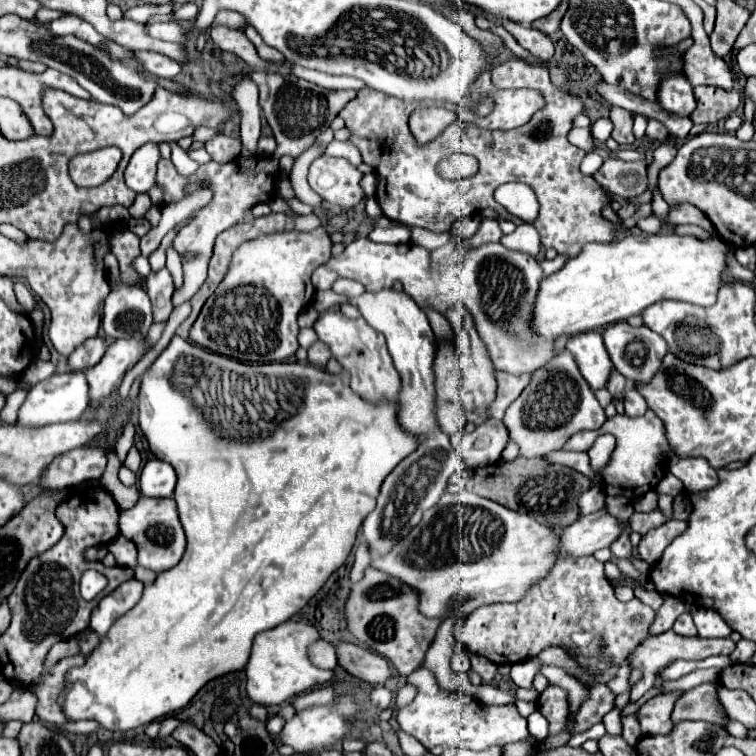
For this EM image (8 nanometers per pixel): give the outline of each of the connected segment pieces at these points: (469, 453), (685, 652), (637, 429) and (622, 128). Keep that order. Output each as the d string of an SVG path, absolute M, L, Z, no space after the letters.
M486 419L482 425L476 427L476 431L462 435L458 451L468 469L478 469L496 463L506 443L508 431L504 423L498 419Z
M666 631L666 633L660 633L660 635L654 635L654 637L648 637L644 643L640 643L636 647L634 653L630 653L630 661L634 667L642 667L644 669L644 677L640 683L634 685L632 689L632 703L636 703L652 685L654 685L654 679L656 679L656 673L658 669L662 669L664 665L672 663L674 659L706 659L706 657L712 657L712 655L730 655L734 651L734 641L730 637L726 639L702 639L702 637L680 637L676 631Z
M650 409L644 417L616 415L612 419L606 419L606 423L600 429L574 433L566 441L564 451L588 451L592 447L592 443L596 441L596 437L602 433L612 433L616 437L616 449L614 449L608 465L602 470L606 495L624 495L624 497L634 499L638 495L652 491L660 483L660 479L664 477L664 471L666 471L666 467L662 467L662 463L664 463L662 453L670 455L668 441L664 439L662 421Z
M612 107L610 111L610 119L614 123L614 133L612 137L620 143L620 145L632 145L636 141L634 133L632 133L632 113L620 109L620 107Z

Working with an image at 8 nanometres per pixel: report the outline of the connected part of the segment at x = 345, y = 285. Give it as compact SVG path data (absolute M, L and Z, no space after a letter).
M338 279L338 281L332 285L332 291L338 293L338 295L346 295L346 297L358 297L358 295L362 295L366 289L364 289L364 285L360 285L358 281Z

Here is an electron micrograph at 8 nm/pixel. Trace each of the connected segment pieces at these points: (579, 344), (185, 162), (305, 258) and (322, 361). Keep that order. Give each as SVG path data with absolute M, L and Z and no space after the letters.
M578 333L576 337L570 337L566 343L566 349L574 355L580 373L590 383L592 389L600 389L606 385L612 361L606 353L602 333Z
M172 143L172 163L182 177L192 177L200 167L200 163L190 159L188 153L184 149L180 149L176 143Z
M326 227L308 233L288 231L242 243L228 275L202 307L190 339L204 349L242 363L282 363L298 351L298 315L314 299L310 275L328 261L332 249Z
M316 341L316 343L308 349L308 361L310 361L310 365L324 369L326 363L328 363L328 359L330 359L330 351L328 351L328 347L324 347L324 343Z

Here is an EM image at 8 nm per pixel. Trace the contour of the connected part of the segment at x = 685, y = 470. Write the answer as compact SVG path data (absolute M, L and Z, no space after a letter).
M672 457L668 471L678 477L688 493L700 493L704 489L712 489L714 485L718 485L718 473L716 469L712 469L708 465L708 461L704 461L704 457Z

